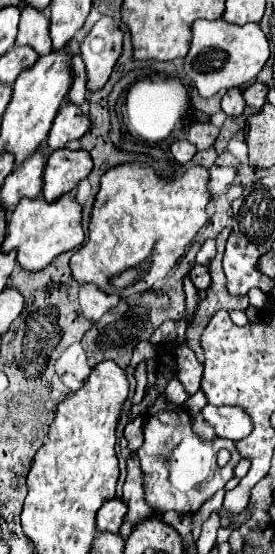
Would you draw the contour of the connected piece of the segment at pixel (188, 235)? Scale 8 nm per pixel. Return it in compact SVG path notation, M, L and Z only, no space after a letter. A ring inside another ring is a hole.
M122 163L108 169L102 175L102 185L94 201L92 219L90 219L90 237L70 259L70 269L76 281L94 283L110 295L134 295L138 291L150 289L154 283L164 279L176 261L186 253L186 247L194 235L208 223L206 205L210 201L208 189L210 173L208 169L196 165L190 167L182 177L166 179L156 175L156 171L146 163Z

